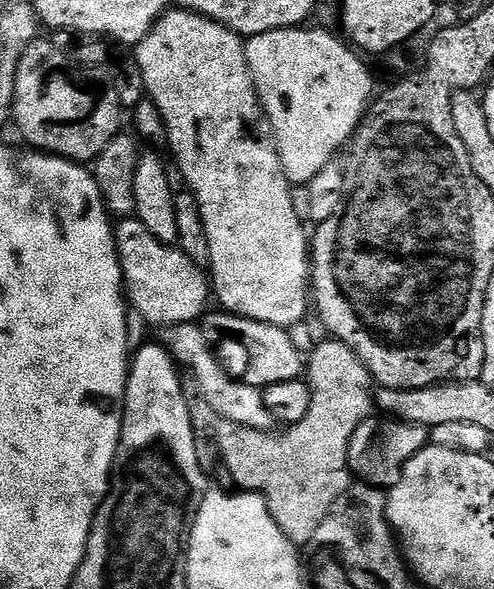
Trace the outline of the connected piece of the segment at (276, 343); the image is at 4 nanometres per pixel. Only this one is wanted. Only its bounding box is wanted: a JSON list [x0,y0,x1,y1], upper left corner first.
[200,310,304,388]

